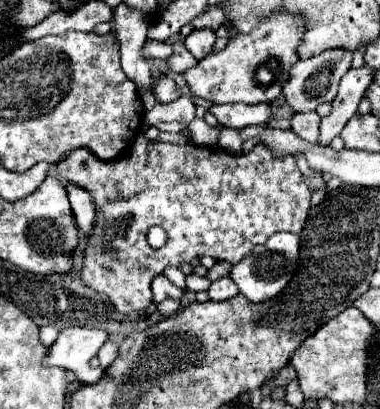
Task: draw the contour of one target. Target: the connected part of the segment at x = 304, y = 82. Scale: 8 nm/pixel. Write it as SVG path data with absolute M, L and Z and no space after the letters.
M328 49L316 57L296 61L296 65L292 67L290 79L284 83L284 89L282 89L286 101L290 103L290 107L294 107L294 111L300 111L300 113L314 111L324 101L334 101L338 83L344 77L344 73L350 69L350 63L352 63L352 51L346 51L346 49Z

